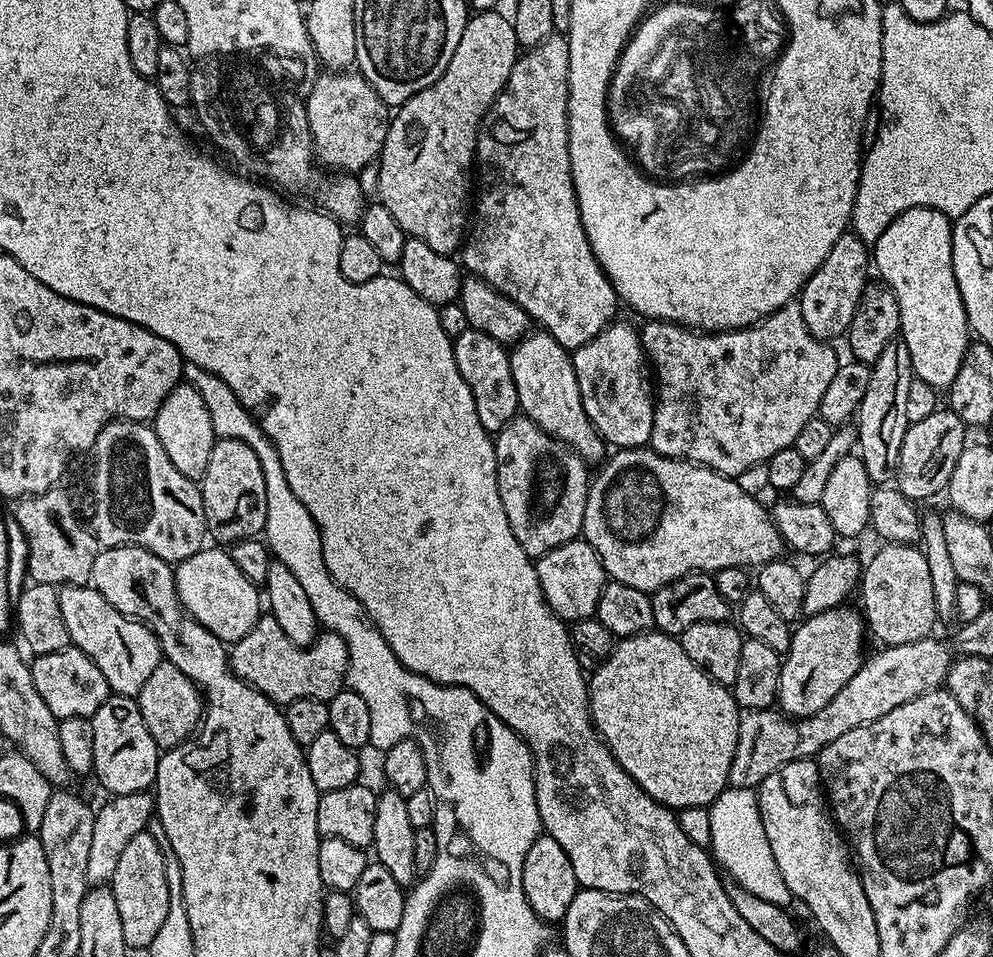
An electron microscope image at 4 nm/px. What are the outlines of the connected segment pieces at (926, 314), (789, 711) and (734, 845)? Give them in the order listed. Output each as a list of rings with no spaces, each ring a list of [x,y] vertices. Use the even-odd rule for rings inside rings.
[[[911,208],[903,212],[894,222],[890,222],[890,226],[886,226],[886,230],[874,246],[875,271],[876,268],[880,271],[879,279],[887,284],[898,298],[900,315],[898,336],[910,354],[913,377],[937,390],[951,388],[954,374],[958,374],[958,366],[962,366],[962,358],[970,343],[966,310],[952,269],[952,226],[953,221],[950,217],[938,210]]]
[[[848,606],[801,619],[795,625],[787,652],[782,656],[776,695],[779,711],[789,718],[818,714],[818,710],[822,710],[822,706],[826,706],[826,702],[830,702],[830,698],[834,698],[834,694],[838,694],[838,690],[842,690],[860,669],[866,656],[864,636],[863,615],[859,611],[851,612]]]
[[[725,788],[724,793],[707,809],[706,815],[708,836],[712,839],[711,855],[725,873],[728,871],[732,875],[729,877],[735,883],[763,900],[789,895],[786,882],[782,882],[782,873],[778,871],[778,862],[774,862],[774,854],[770,854],[770,842],[766,842],[766,830],[762,830],[762,818],[753,789]]]

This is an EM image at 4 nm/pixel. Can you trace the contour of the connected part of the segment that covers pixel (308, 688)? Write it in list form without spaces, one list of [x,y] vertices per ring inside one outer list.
[[[270,614],[261,615],[254,630],[231,645],[230,663],[239,680],[246,681],[251,688],[258,689],[266,698],[281,706],[298,698],[330,701],[345,691],[348,679],[348,651],[342,637],[324,630],[317,635],[314,643],[307,648],[299,648],[286,638],[282,626],[278,626]]]

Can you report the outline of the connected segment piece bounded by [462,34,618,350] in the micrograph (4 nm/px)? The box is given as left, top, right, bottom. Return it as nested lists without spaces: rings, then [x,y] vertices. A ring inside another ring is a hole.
[[[564,34],[547,36],[538,46],[521,51],[517,55],[514,66],[510,70],[510,78],[506,86],[498,94],[498,98],[490,106],[490,110],[484,115],[484,122],[480,126],[480,133],[476,139],[476,159],[474,172],[480,175],[480,193],[475,193],[474,219],[466,232],[466,239],[462,245],[464,260],[462,264],[473,276],[480,276],[491,288],[506,294],[522,310],[526,310],[529,321],[536,320],[541,329],[554,337],[558,343],[566,349],[575,350],[586,342],[590,342],[602,329],[613,323],[612,316],[618,309],[618,297],[614,286],[608,281],[608,276],[602,270],[602,266],[596,261],[594,250],[586,238],[586,230],[582,226],[582,218],[576,201],[574,182],[570,174],[570,150],[568,149],[568,75],[570,74],[570,50],[568,49],[568,37]]]

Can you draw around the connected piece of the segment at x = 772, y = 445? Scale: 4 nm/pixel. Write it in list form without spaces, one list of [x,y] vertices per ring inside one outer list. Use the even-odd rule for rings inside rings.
[[[793,302],[782,306],[774,314],[764,317],[759,324],[750,328],[733,328],[730,332],[701,332],[685,328],[682,324],[675,324],[669,320],[645,319],[644,325],[639,325],[640,344],[644,348],[644,354],[651,371],[654,373],[654,426],[652,427],[652,439],[650,447],[660,456],[669,456],[672,460],[686,460],[690,464],[699,464],[702,468],[709,468],[712,472],[721,472],[724,476],[735,478],[747,467],[755,463],[767,464],[768,459],[778,450],[786,450],[793,447],[798,438],[798,430],[810,422],[812,416],[817,415],[822,402],[822,394],[830,378],[834,378],[838,357],[831,343],[814,338],[810,330],[806,330],[806,322],[802,318],[802,310],[799,303]]]

